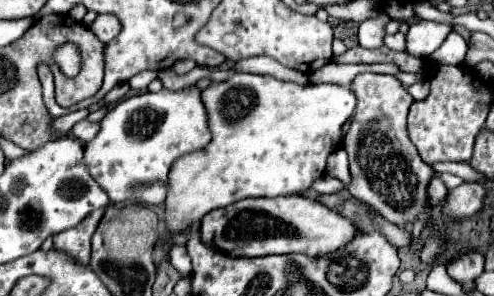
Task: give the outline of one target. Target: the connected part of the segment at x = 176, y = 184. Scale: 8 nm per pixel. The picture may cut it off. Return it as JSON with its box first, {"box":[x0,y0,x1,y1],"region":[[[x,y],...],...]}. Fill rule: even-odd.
{"box":[155,73,355,265],"region":[[[233,73],[223,83],[211,83],[201,91],[201,101],[207,111],[209,131],[213,139],[207,147],[179,157],[167,177],[167,199],[165,199],[165,229],[155,249],[163,253],[155,257],[155,265],[161,265],[169,257],[173,237],[193,227],[211,209],[227,207],[247,197],[279,197],[279,195],[301,195],[311,183],[325,173],[327,157],[339,147],[341,125],[351,117],[355,109],[355,95],[349,87],[339,85],[297,85],[277,81],[269,75]]]}

